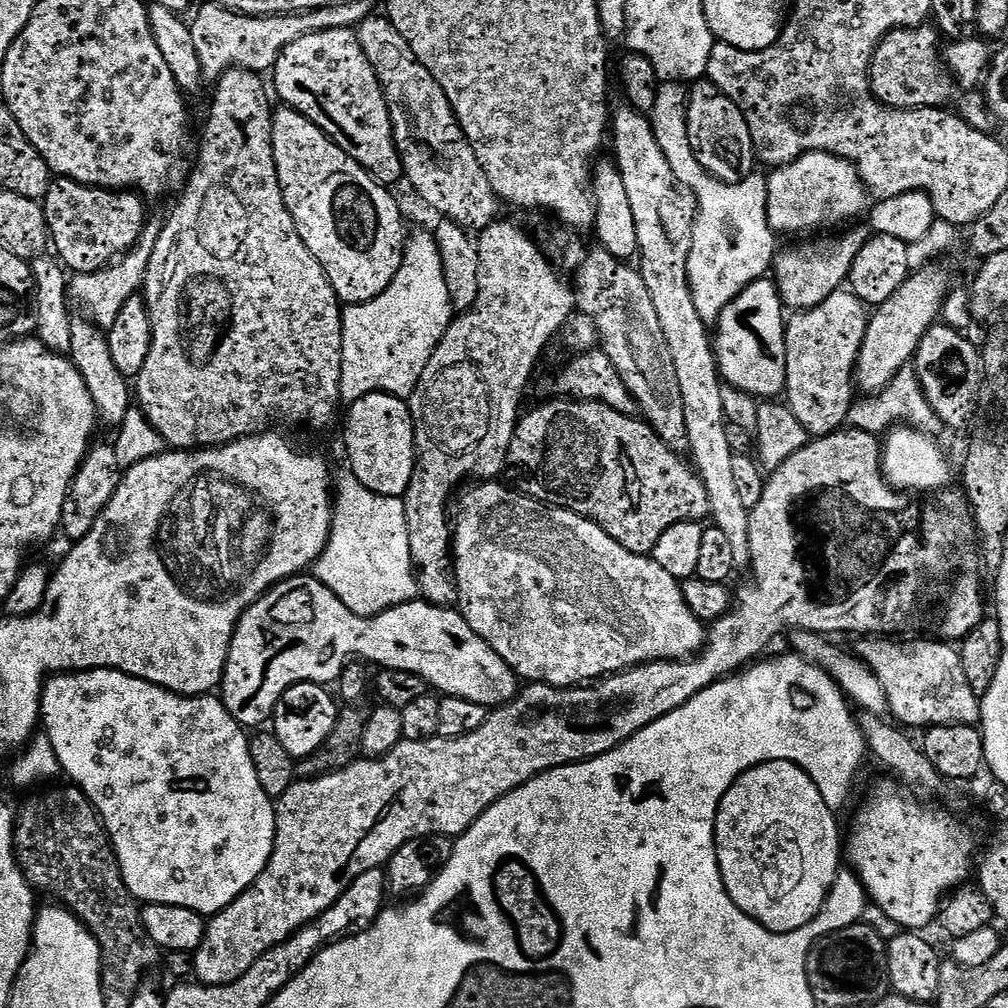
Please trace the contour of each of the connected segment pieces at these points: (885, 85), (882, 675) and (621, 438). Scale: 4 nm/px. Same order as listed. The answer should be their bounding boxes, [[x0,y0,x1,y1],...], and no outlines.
[[870,26,994,132],[854,638,982,730],[506,398,709,556]]

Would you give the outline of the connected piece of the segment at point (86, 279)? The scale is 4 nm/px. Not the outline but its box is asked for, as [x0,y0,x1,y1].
[68,222,161,329]

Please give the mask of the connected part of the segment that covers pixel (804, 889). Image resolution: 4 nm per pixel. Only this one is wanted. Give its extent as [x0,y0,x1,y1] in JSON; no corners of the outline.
[715,760,842,933]

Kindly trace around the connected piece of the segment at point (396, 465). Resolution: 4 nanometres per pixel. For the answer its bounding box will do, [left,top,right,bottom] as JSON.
[344,392,416,497]

